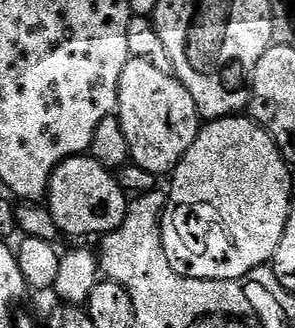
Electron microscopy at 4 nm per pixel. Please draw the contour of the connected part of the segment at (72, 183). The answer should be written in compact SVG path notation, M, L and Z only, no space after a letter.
M78 156L68 158L63 164L59 164L59 168L55 168L49 181L47 205L62 235L74 234L77 238L84 234L104 236L123 224L127 196L110 171L104 170L93 158Z

